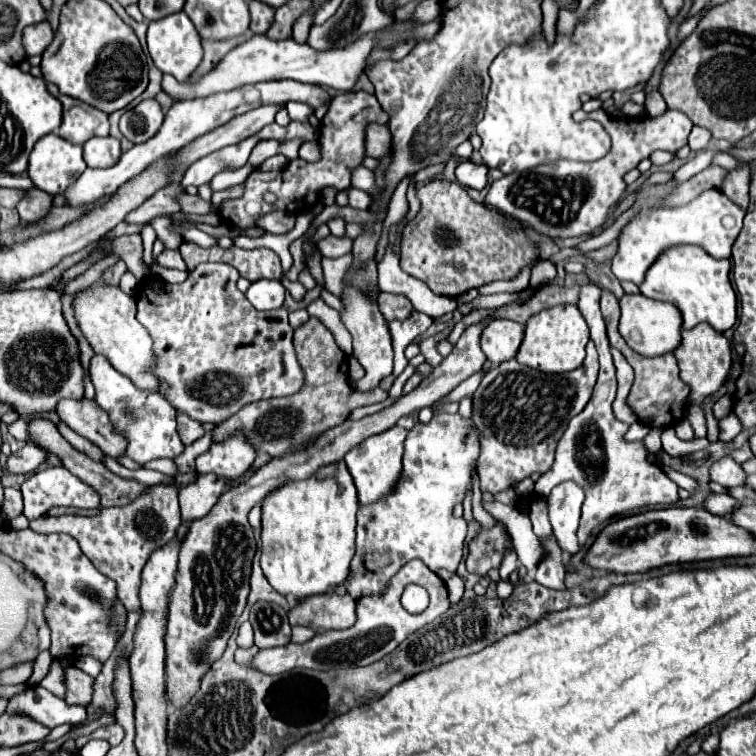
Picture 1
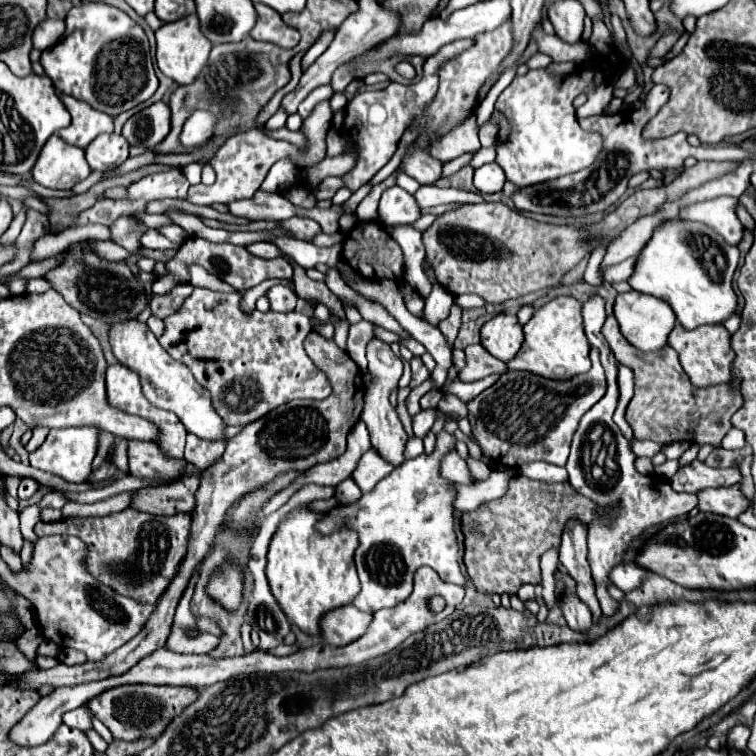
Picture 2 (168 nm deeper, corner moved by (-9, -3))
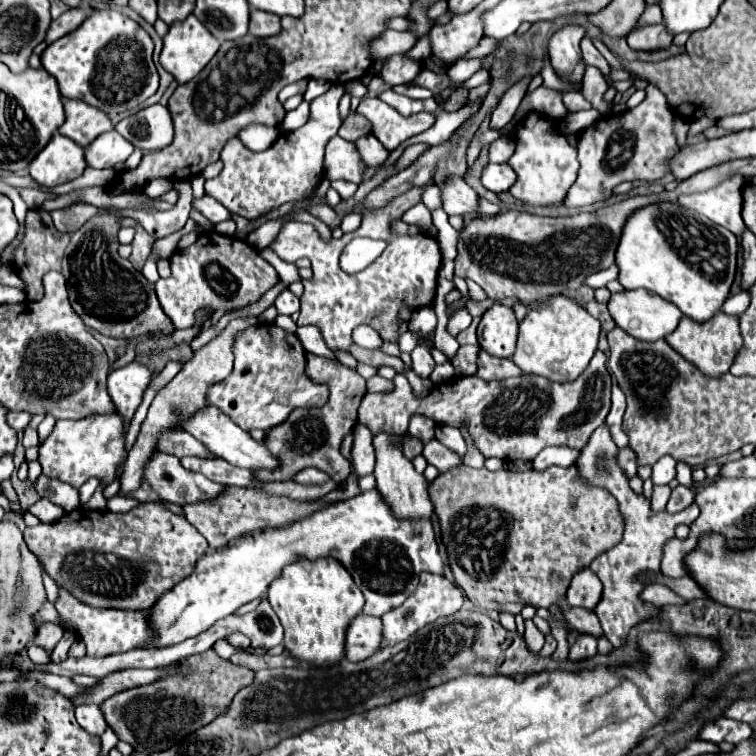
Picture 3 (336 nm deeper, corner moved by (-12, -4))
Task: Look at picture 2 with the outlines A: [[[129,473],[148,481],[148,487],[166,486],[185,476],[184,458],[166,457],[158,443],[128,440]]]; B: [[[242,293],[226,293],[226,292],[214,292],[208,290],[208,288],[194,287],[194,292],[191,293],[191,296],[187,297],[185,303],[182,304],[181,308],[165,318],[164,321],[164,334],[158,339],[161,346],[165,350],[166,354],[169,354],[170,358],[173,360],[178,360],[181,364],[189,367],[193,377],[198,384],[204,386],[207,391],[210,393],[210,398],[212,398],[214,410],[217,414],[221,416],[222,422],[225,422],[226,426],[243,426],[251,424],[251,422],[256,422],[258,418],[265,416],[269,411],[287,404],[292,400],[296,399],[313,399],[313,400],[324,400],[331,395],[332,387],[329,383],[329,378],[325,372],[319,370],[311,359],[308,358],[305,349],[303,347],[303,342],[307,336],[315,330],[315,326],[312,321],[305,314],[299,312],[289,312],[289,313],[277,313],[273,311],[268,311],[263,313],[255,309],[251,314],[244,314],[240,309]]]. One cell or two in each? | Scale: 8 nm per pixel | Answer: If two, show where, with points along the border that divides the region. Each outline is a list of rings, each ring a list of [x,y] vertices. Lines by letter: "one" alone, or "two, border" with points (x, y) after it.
A: one
B: one

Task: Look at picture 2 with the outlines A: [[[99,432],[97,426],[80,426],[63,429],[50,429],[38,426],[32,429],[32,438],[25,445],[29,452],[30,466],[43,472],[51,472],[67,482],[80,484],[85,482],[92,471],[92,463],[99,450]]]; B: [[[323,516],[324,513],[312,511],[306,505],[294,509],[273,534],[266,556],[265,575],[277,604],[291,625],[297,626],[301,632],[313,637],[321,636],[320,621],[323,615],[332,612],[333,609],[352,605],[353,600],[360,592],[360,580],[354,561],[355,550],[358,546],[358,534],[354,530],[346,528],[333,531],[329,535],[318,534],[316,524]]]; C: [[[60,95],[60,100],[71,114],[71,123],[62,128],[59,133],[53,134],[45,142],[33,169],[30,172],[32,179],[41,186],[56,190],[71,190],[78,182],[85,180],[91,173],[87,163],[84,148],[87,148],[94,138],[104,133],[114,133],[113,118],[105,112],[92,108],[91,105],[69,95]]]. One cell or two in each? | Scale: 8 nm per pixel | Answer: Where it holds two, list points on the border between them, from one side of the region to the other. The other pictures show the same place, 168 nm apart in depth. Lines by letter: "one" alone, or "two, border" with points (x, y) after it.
A: two, border (50, 429), (42, 443), (30, 453)
B: one
C: two, border (58, 133), (63, 140), (83, 149)

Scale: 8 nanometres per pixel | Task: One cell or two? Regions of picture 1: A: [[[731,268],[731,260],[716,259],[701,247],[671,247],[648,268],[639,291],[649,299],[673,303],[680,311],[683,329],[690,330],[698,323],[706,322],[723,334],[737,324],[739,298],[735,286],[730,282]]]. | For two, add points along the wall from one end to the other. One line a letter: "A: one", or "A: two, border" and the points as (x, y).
A: one

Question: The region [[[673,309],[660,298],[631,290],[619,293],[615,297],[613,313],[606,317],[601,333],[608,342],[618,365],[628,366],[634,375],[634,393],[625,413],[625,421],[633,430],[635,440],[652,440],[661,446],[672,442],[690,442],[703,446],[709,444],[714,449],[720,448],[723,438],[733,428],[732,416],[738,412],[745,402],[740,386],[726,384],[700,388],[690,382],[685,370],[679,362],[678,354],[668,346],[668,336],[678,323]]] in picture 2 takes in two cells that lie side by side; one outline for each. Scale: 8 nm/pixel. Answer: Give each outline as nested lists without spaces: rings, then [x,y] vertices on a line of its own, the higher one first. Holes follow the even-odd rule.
[[[631,290],[630,292],[619,293],[615,297],[613,304],[613,313],[621,334],[628,340],[629,344],[636,346],[643,352],[654,352],[663,349],[668,345],[668,336],[678,323],[673,309],[667,302],[660,298]]]
[[[608,315],[601,333],[608,342],[618,365],[628,366],[634,375],[634,393],[625,413],[625,421],[633,430],[635,440],[652,440],[661,446],[672,442],[690,442],[720,448],[723,438],[733,428],[732,416],[745,402],[740,386],[726,384],[700,388],[690,382],[671,346],[654,352],[643,352],[629,344],[621,334],[614,315]]]

